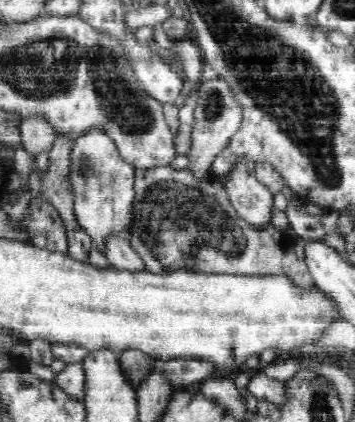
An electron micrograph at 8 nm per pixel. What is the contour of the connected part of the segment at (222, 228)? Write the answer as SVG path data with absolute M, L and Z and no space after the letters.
M172 166L160 168L139 169L135 167L135 202L134 202L134 232L127 239L127 243L137 252L144 262L144 270L155 274L167 274L180 270L208 275L253 275L253 274L279 274L291 279L292 286L298 290L317 290L313 277L308 271L306 262L299 259L287 244L284 233L269 224L260 231L252 227L246 220L239 218L239 212L231 205L224 185L211 178L199 181L197 186L185 196L185 206L181 204L179 210L179 184L189 184L189 180L196 181L196 177L187 170L176 170Z

